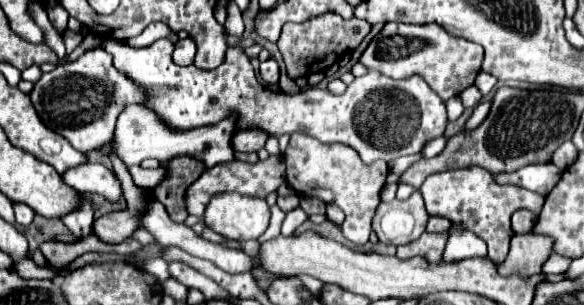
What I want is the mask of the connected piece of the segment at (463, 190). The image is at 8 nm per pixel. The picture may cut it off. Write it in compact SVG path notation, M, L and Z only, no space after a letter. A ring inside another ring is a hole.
M469 166L469 168L459 168L459 170L447 170L439 172L435 176L429 176L423 186L419 188L427 212L431 216L441 216L447 218L453 224L459 224L465 230L475 232L479 238L487 242L489 258L497 264L501 264L509 252L509 240L513 238L513 228L511 228L511 214L515 210L527 208L533 214L539 214L543 208L545 198L537 196L531 190L525 190L521 186L513 184L497 184L493 176L479 166Z

